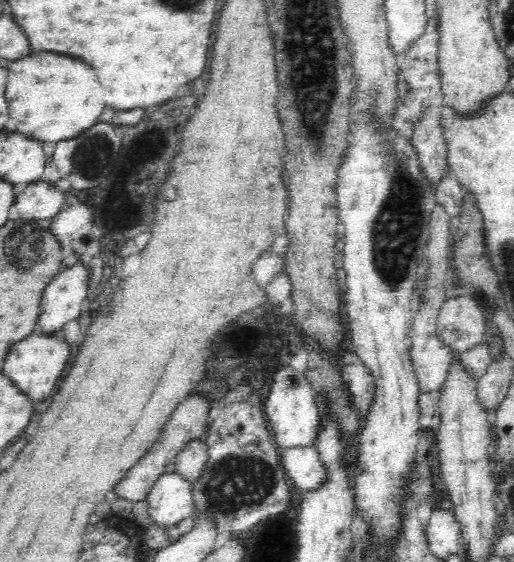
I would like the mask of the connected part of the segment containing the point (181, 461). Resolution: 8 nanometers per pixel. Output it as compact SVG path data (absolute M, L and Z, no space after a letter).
M199 440L189 443L174 459L175 472L187 483L193 483L201 477L207 463L209 449Z

